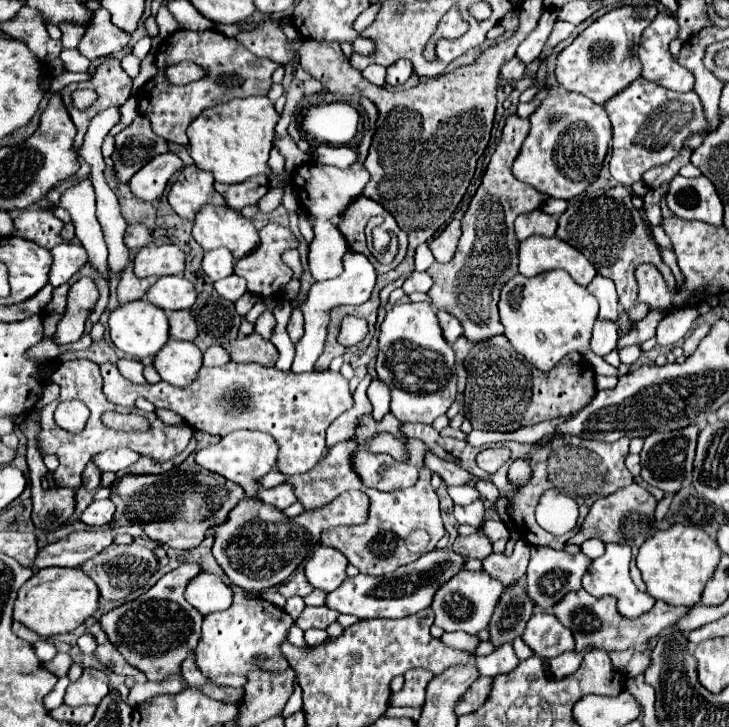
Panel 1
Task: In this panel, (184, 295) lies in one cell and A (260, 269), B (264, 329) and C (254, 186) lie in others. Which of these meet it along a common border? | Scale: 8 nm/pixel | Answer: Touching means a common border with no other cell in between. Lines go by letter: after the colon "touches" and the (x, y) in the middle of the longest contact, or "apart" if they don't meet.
A: apart
B: apart
C: apart

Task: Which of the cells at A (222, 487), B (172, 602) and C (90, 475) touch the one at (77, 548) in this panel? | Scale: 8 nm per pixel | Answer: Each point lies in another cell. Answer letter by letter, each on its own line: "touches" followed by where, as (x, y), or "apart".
A: touches (129, 525)
B: apart
C: apart

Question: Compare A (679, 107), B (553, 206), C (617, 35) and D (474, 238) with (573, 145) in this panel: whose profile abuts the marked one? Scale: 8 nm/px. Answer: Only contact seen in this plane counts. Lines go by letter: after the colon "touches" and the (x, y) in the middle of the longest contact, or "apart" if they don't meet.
A: touches (610, 123)
B: touches (559, 198)
C: touches (586, 96)
D: touches (516, 157)

